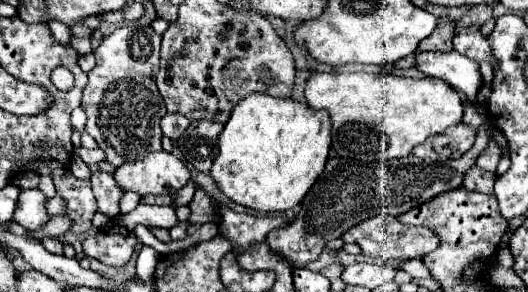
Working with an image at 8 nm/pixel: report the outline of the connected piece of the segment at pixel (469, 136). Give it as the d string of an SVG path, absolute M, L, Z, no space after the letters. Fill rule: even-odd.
M460 123L460 125L454 125L450 127L444 135L454 135L454 159L464 155L472 145L474 145L474 139L476 139L476 133L472 127Z

